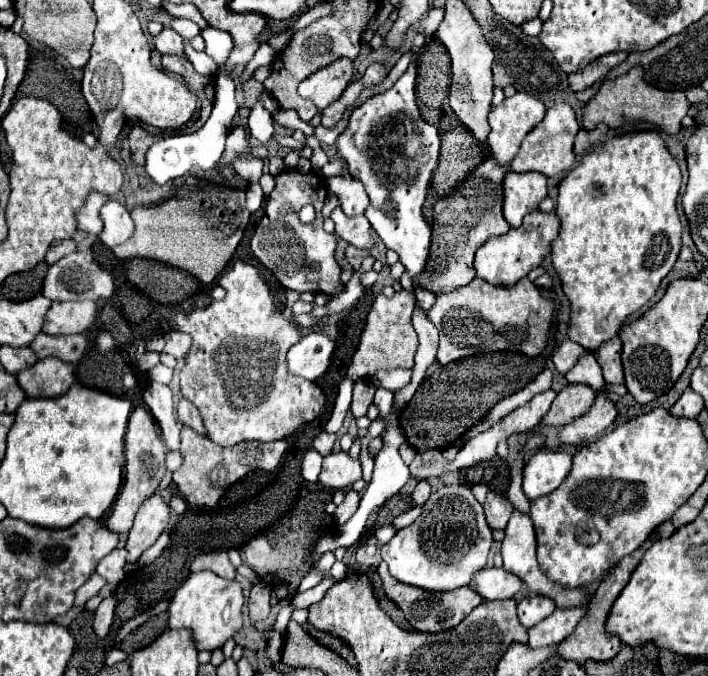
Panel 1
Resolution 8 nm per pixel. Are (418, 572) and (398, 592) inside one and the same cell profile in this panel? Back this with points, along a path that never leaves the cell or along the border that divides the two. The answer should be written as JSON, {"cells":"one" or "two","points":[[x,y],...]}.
{"cells":"two","points":[[383,560],[385,564],[388,564],[389,572],[394,579],[397,579],[400,583],[413,585],[426,591],[453,591],[454,589],[472,584]]}

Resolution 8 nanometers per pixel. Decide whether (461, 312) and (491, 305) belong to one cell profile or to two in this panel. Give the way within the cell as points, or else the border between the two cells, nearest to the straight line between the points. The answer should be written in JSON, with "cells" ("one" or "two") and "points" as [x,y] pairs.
{"cells":"one","points":[[476,305]]}

